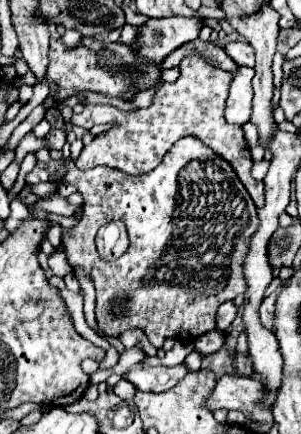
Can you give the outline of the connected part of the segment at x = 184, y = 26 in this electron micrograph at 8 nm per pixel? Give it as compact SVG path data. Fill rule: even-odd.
M164 18L164 20L146 20L140 26L140 32L132 44L134 52L146 62L162 64L166 54L174 52L178 46L196 40L204 26L202 18Z

